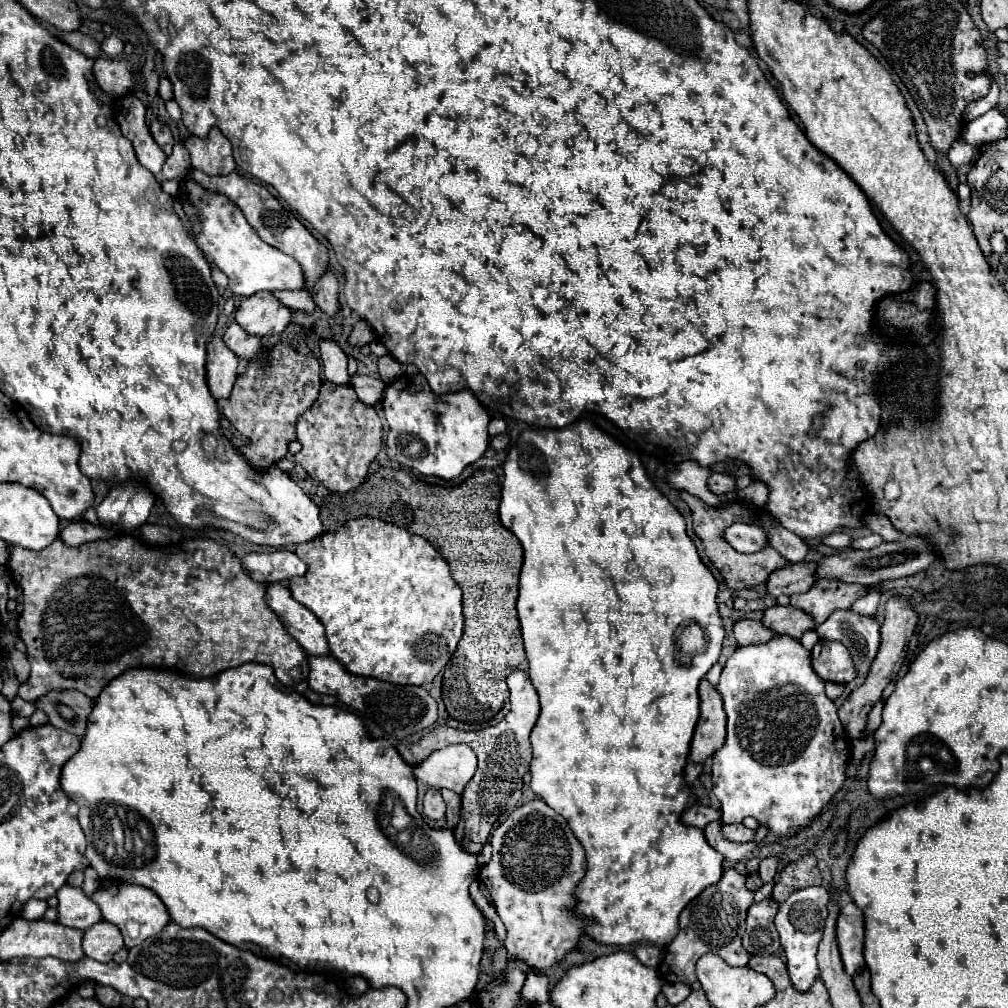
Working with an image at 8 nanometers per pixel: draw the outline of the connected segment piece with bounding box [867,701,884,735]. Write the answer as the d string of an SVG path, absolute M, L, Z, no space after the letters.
M879 701L879 703L871 709L871 713L869 713L869 725L867 725L867 735L881 725L881 711L883 711L883 707L883 701Z

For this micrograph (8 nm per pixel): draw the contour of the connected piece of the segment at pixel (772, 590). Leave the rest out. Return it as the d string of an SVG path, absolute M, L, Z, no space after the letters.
M787 563L785 567L773 571L767 581L767 595L795 595L811 589L815 581L815 565L813 563Z

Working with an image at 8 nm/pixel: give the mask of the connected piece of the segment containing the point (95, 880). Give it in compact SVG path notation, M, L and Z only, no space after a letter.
M93 867L85 869L85 883L83 883L83 893L87 893L87 897L99 887L99 875Z

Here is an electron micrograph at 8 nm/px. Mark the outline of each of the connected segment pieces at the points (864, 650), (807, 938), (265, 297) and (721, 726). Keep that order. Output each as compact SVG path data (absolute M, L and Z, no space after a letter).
M839 609L817 627L817 634L820 639L841 641L847 645L859 675L863 677L869 673L869 665L879 649L879 621L875 617L865 617L851 609Z
M805 887L795 891L787 901L783 901L775 917L775 927L781 935L781 945L787 955L789 979L793 979L793 989L801 993L807 993L811 985L819 979L819 965L815 955L817 955L817 945L821 941L821 933L825 927L827 901L829 901L829 891L825 887Z
M255 293L235 307L235 321L249 333L271 337L283 333L291 321L291 311L281 305L273 293Z
M707 679L699 683L699 697L701 697L701 719L695 727L689 753L689 759L695 763L703 763L725 743L725 723L727 723L721 695Z

